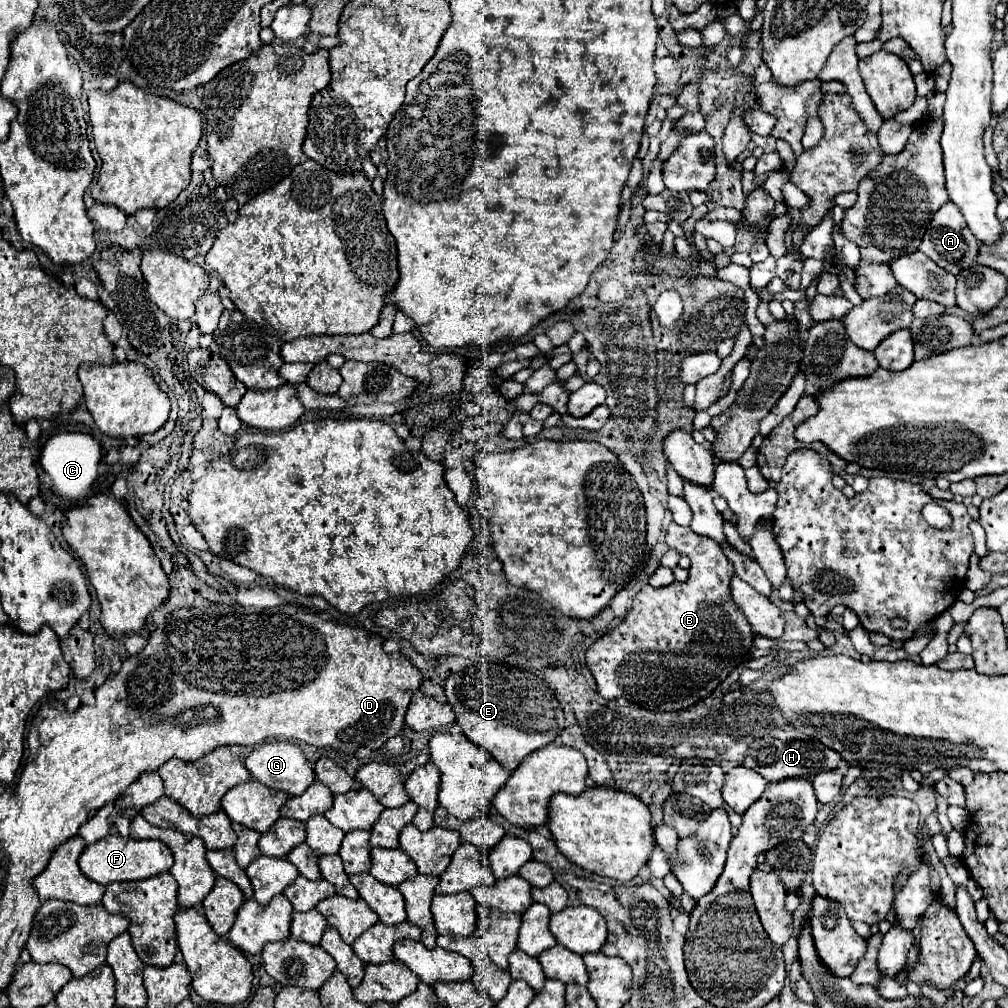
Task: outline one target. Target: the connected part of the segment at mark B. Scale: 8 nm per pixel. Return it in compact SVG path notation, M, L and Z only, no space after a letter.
M671 522L667 546L691 558L689 580L671 588L641 590L621 624L597 640L585 656L603 698L623 696L655 712L689 708L715 692L753 646L753 628L731 600L729 580L735 568L719 544Z

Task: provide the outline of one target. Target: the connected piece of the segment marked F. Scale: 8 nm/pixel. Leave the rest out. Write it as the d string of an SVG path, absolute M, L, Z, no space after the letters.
M105 836L103 840L87 846L79 858L79 868L83 870L83 874L89 880L99 882L103 886L111 882L151 878L151 876L169 872L171 864L173 864L173 854L161 840L133 840L123 836Z

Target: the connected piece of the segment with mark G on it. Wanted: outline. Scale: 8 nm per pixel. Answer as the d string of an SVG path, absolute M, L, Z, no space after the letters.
M287 740L285 742L265 742L265 744L257 746L247 756L245 766L255 780L259 780L261 784L265 784L269 788L283 790L289 796L301 796L315 782L315 772L307 764L307 758L303 754L303 750L295 742L287 742Z

